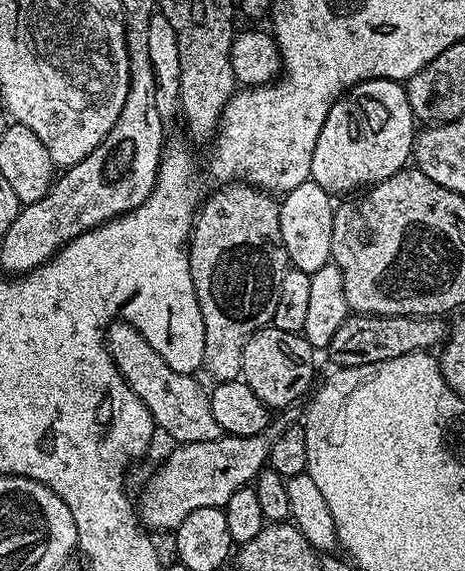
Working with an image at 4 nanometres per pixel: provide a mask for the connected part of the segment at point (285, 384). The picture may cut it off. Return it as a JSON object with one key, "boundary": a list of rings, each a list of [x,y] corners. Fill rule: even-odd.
{"boundary":[[[273,325],[262,327],[252,333],[252,337],[248,337],[248,345],[244,345],[240,378],[250,386],[252,393],[256,393],[256,397],[260,397],[260,401],[264,401],[266,407],[290,409],[297,399],[305,400],[315,386],[314,355],[316,349],[300,333],[288,333]]]}

